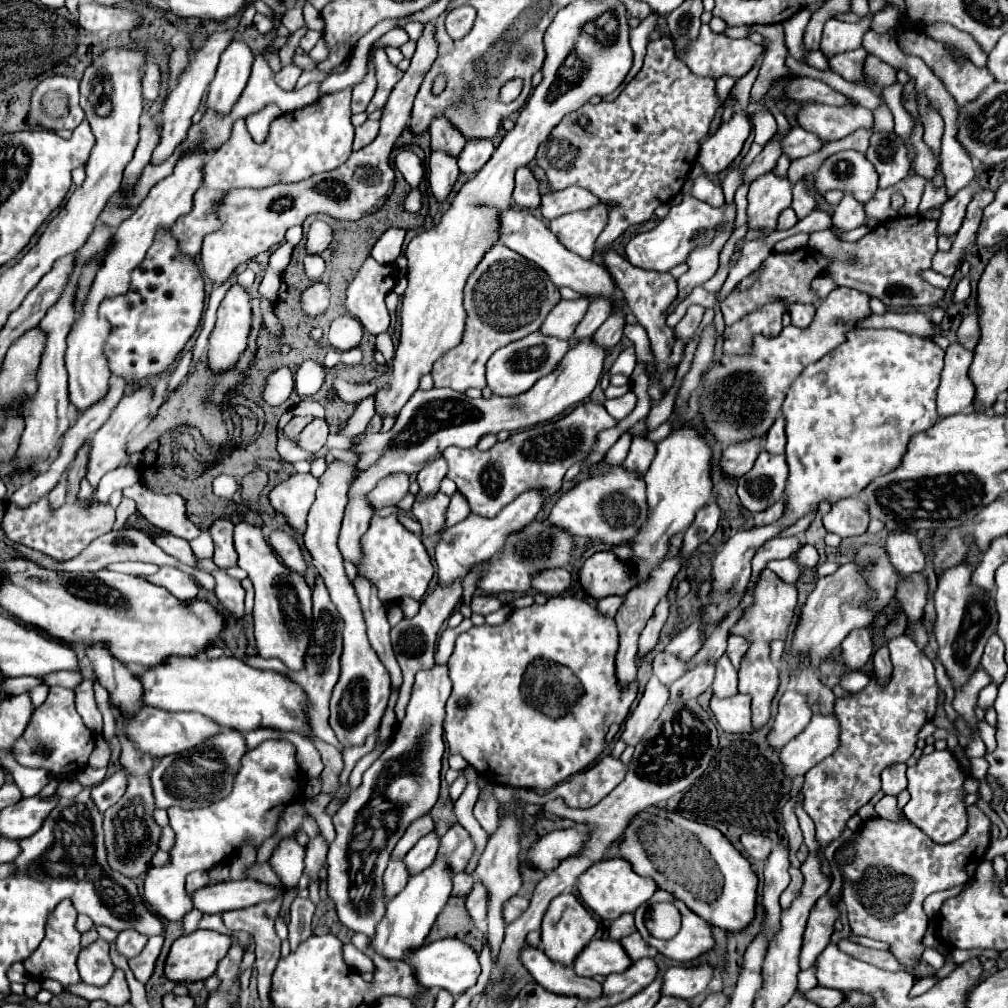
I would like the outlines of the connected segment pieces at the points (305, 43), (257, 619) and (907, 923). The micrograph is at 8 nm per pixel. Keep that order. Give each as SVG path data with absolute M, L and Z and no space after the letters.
M309 29L303 37L301 37L301 49L305 51L305 53L309 53L315 45L317 45L317 41L321 39L321 31L313 31L313 29Z
M237 523L235 549L239 555L239 567L249 573L249 579L255 587L253 627L257 653L261 657L277 657L293 671L301 669L303 655L311 637L311 589L299 573L289 571L285 565L281 565L275 551L261 535L259 527L253 527L249 523Z
M967 807L969 825L963 837L951 841L947 845L931 841L921 829L907 821L889 821L883 817L865 819L857 831L857 837L851 839L847 847L835 853L835 865L843 875L843 903L849 913L849 927L855 935L865 935L875 941L883 941L889 945L889 951L897 957L897 961L909 969L913 975L915 967L921 961L921 953L925 951L923 935L927 931L927 915L923 911L923 901L935 891L953 889L957 885L967 883L967 879L975 873L977 865L983 861L985 849L989 845L989 819L975 807Z

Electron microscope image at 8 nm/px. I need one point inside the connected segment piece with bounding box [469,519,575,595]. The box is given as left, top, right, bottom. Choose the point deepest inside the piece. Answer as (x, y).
(540, 546)

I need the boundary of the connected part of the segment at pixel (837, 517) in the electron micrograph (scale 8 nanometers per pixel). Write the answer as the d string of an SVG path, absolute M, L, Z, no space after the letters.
M849 497L837 501L829 513L823 515L823 527L839 537L863 535L869 525L869 515L861 497Z

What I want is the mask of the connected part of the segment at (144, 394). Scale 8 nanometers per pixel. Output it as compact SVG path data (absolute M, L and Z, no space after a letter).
M153 383L135 389L133 393L125 395L119 401L119 405L113 409L111 417L105 421L105 425L99 431L95 431L95 435L91 439L91 455L89 455L89 467L87 467L87 475L91 475L91 485L97 485L99 479L107 471L115 469L127 457L127 453L125 453L127 435L137 427L137 423L141 419L149 417L149 405L151 405L151 401L153 401Z

